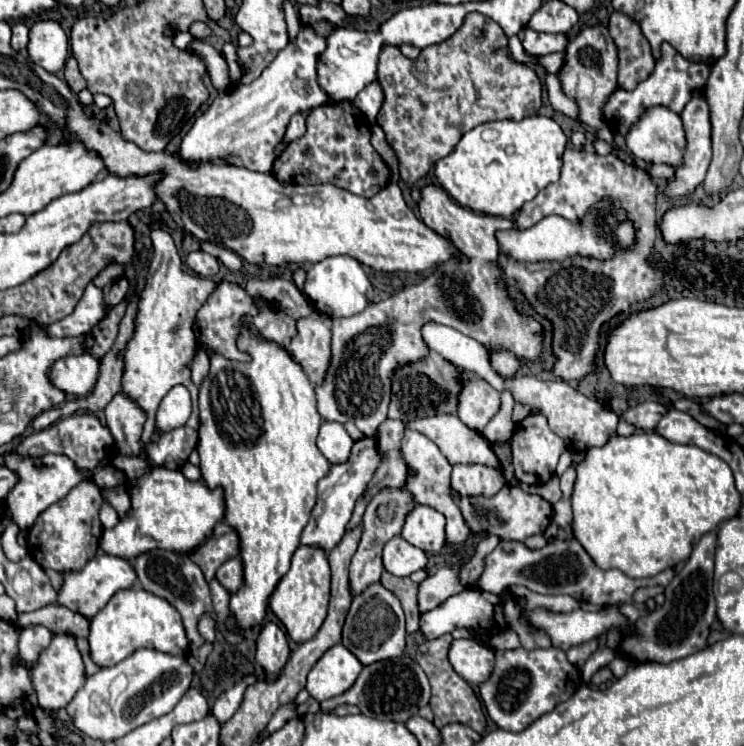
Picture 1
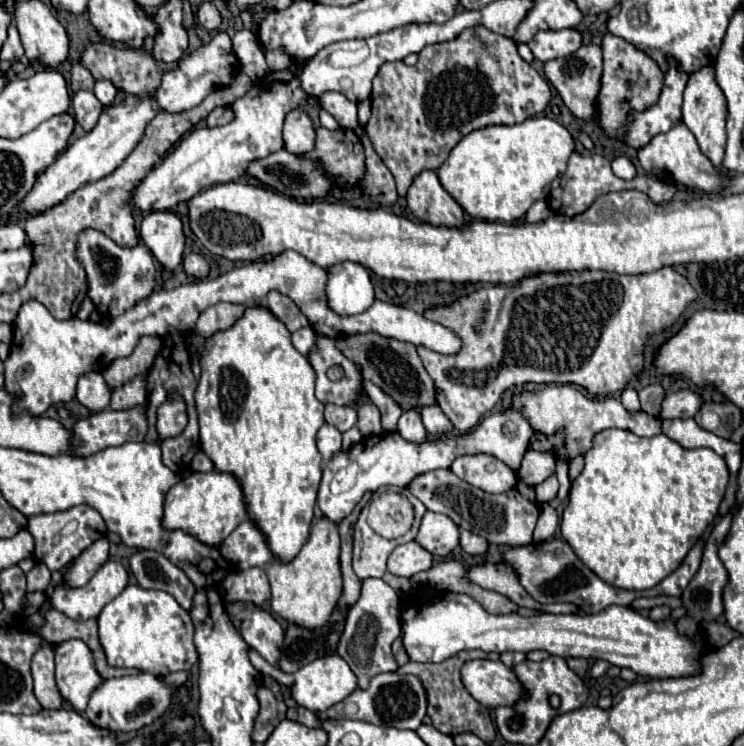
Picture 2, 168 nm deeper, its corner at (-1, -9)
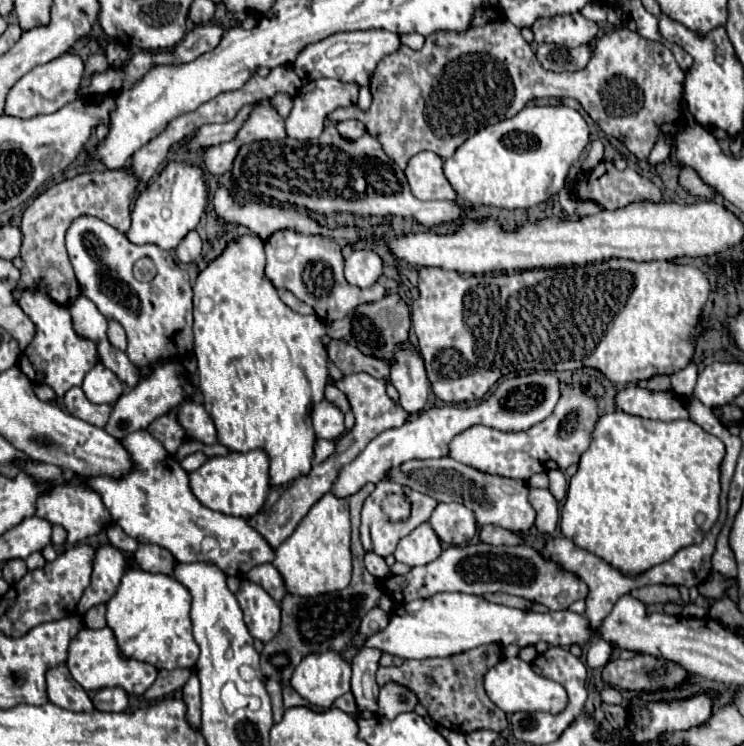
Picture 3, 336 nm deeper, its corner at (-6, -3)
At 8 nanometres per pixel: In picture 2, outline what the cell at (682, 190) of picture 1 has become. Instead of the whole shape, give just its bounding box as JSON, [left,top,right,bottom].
[683,65,725,167]

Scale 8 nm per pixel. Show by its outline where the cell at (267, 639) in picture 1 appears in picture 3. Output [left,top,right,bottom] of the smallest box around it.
[236,581,280,643]

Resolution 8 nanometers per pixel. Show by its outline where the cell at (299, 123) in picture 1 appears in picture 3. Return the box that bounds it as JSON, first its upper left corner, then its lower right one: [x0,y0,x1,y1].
[286,79,358,141]

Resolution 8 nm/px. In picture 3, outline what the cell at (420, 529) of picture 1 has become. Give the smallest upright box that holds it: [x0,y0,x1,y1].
[428,503,476,545]

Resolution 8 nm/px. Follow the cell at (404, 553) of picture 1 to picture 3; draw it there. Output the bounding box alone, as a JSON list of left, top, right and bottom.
[394,523,442,567]

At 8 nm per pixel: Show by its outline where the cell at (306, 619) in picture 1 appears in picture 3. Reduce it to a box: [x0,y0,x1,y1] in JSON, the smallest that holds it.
[272,493,352,597]

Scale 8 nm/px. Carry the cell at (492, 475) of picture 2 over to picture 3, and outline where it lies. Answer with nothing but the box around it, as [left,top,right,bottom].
[450,383,596,481]

